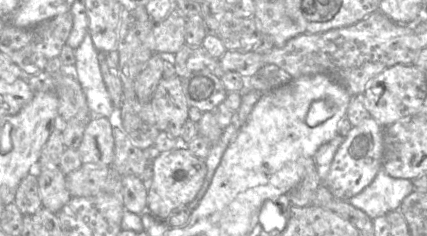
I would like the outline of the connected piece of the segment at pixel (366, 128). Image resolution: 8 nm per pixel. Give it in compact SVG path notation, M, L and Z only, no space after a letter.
M371 116L364 119L358 126L352 126L334 155L324 183L336 198L348 201L348 199L359 194L373 181L378 171L382 168L385 128Z

